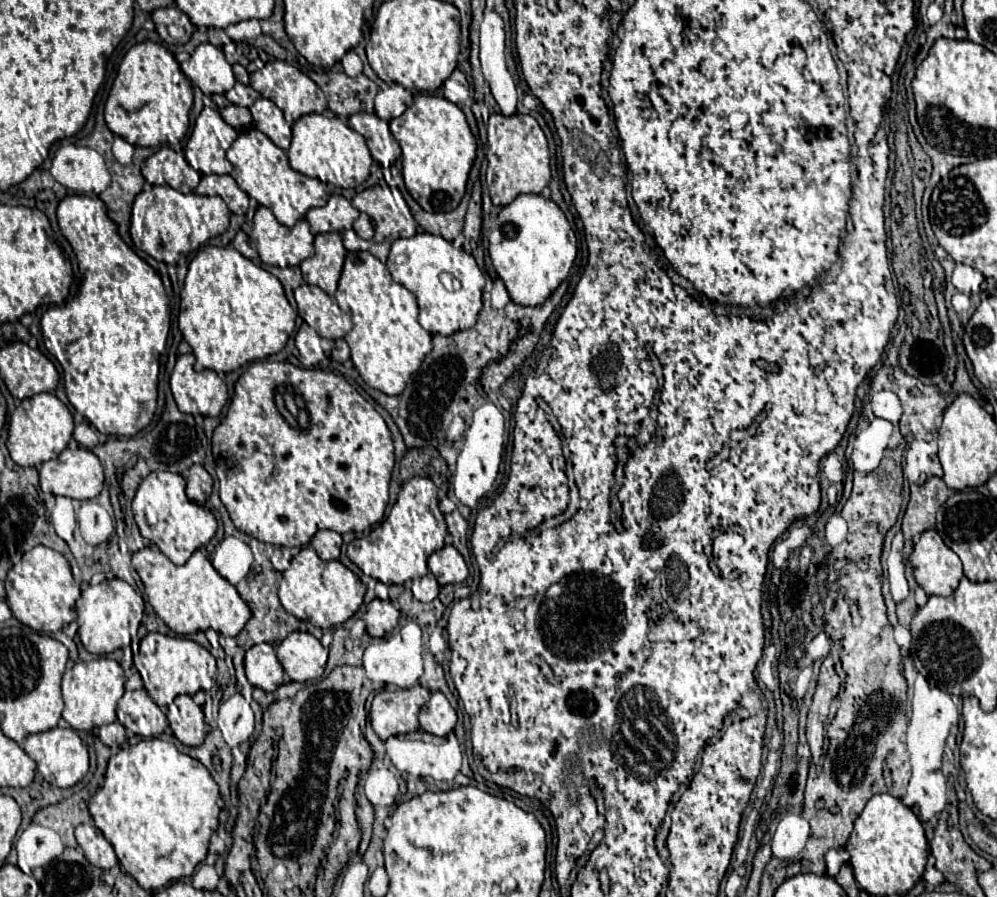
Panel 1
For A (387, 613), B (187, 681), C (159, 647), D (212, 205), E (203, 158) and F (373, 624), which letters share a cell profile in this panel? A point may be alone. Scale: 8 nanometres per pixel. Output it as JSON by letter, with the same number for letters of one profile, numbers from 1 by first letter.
{"A":1,"B":2,"C":2,"D":3,"E":4,"F":1}

